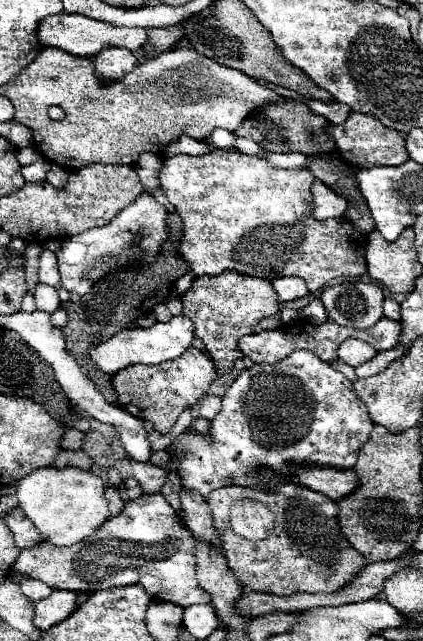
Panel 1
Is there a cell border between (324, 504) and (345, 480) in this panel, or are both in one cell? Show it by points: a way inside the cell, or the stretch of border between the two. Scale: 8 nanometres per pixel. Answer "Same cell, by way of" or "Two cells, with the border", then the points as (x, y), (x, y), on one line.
Two cells, with the border (296, 481), (301, 486), (309, 487), (312, 491), (322, 493), (328, 499), (339, 502)

